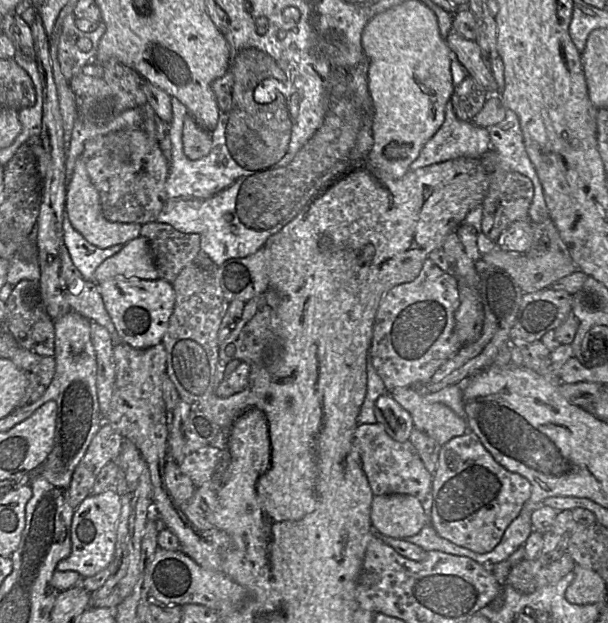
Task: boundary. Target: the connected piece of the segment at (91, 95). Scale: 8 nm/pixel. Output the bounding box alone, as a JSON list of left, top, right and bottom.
[69,62,147,124]

